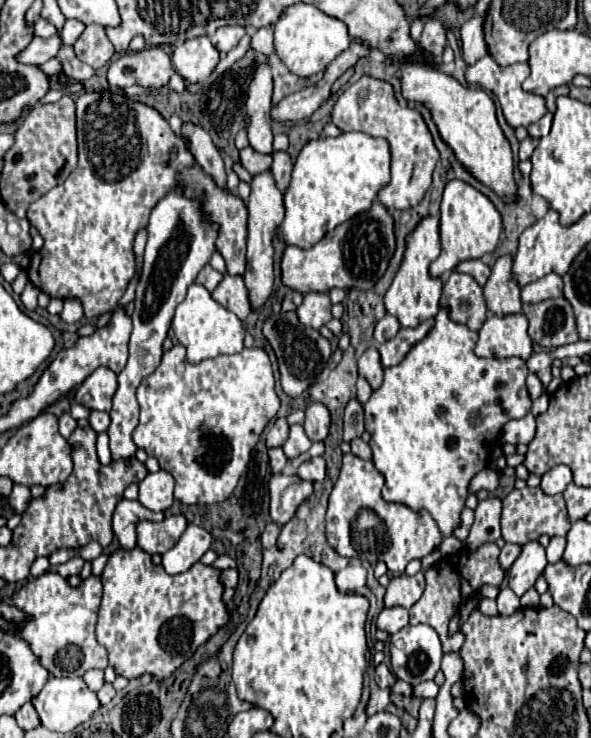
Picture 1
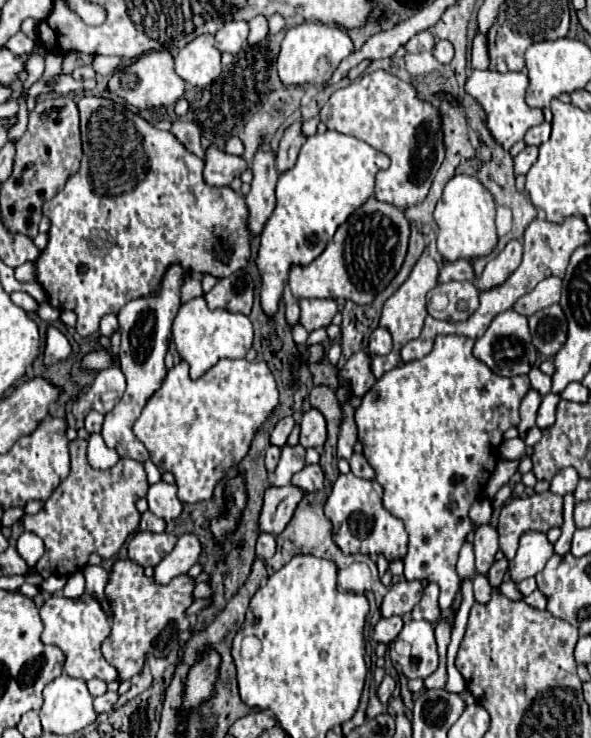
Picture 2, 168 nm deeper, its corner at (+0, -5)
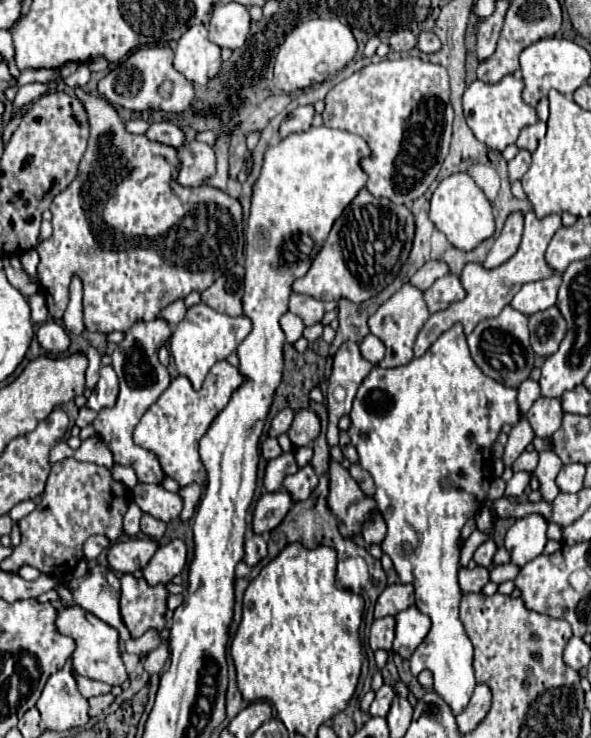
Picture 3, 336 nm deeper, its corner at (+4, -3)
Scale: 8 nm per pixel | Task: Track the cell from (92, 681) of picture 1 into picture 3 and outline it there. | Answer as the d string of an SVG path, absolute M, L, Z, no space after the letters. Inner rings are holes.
M73 672L73 678L75 678L75 682L77 682L79 692L81 692L85 698L91 698L91 696L101 696L101 694L111 692L111 686L109 686L109 684L105 684L105 682L91 680L91 678L79 676L79 674L75 674L75 672Z

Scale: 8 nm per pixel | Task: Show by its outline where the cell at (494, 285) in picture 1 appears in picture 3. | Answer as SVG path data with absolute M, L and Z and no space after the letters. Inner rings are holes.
M511 212L505 220L505 226L503 226L499 238L495 240L493 248L489 250L483 266L485 268L497 268L505 260L509 260L517 252L517 246L521 242L521 234L523 234L523 214Z

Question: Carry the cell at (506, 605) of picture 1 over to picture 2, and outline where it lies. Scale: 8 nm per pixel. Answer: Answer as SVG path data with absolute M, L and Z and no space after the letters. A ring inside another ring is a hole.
M483 524L475 530L473 550L475 550L475 568L485 578L489 576L489 568L495 562L495 554L499 550L499 534L493 524Z

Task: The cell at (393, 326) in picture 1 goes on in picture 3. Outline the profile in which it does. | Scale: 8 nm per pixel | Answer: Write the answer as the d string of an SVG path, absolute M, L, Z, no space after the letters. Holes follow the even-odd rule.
M373 334L365 336L365 340L359 344L359 348L361 348L361 356L363 356L365 360L373 362L373 366L377 366L377 364L381 362L383 354L385 354L383 342L381 342L377 336L373 336Z

